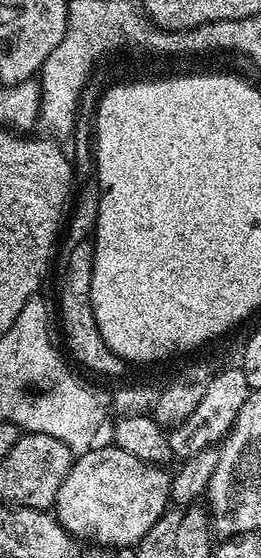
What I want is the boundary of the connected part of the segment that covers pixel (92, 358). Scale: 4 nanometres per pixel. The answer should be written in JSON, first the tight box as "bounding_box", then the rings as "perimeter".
{"bounding_box":[56,240,128,378],"perimeter":[[[87,240],[76,244],[65,255],[66,271],[62,274],[62,287],[58,290],[58,310],[56,306],[56,318],[62,321],[62,334],[66,337],[66,346],[70,349],[70,354],[86,370],[91,370],[94,374],[99,374],[102,378],[118,378],[125,370],[128,370],[127,363],[123,362],[108,344],[100,336],[100,328],[96,328],[96,316],[92,316],[92,268],[94,267],[94,244],[93,241]]]}

